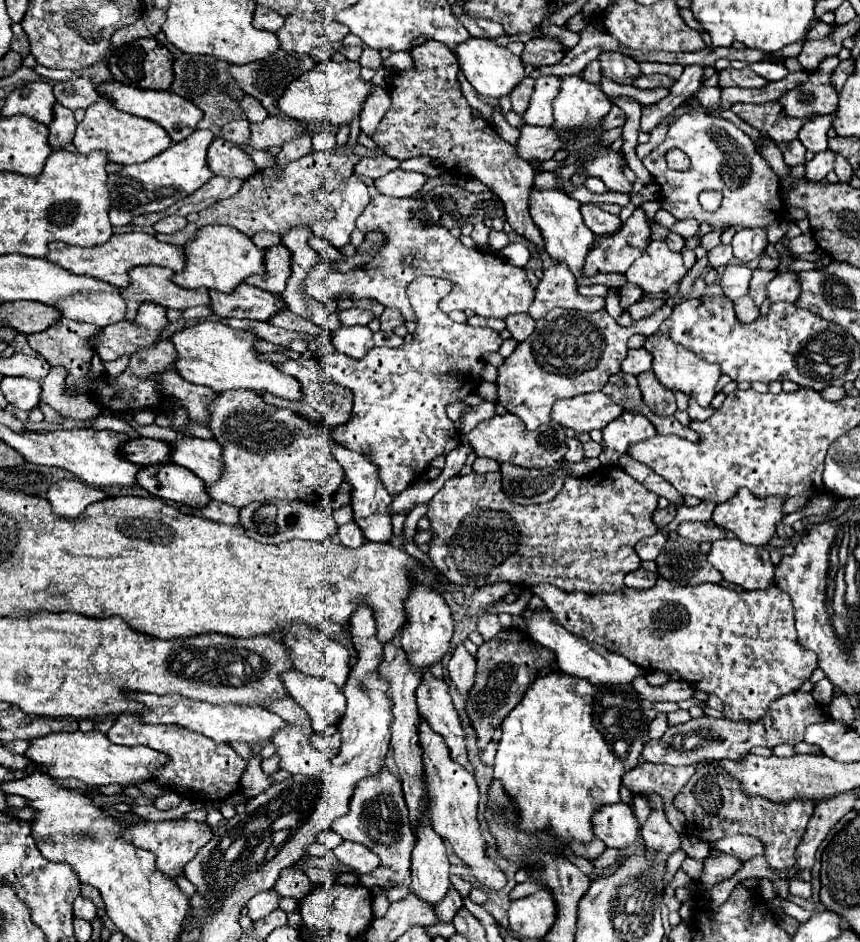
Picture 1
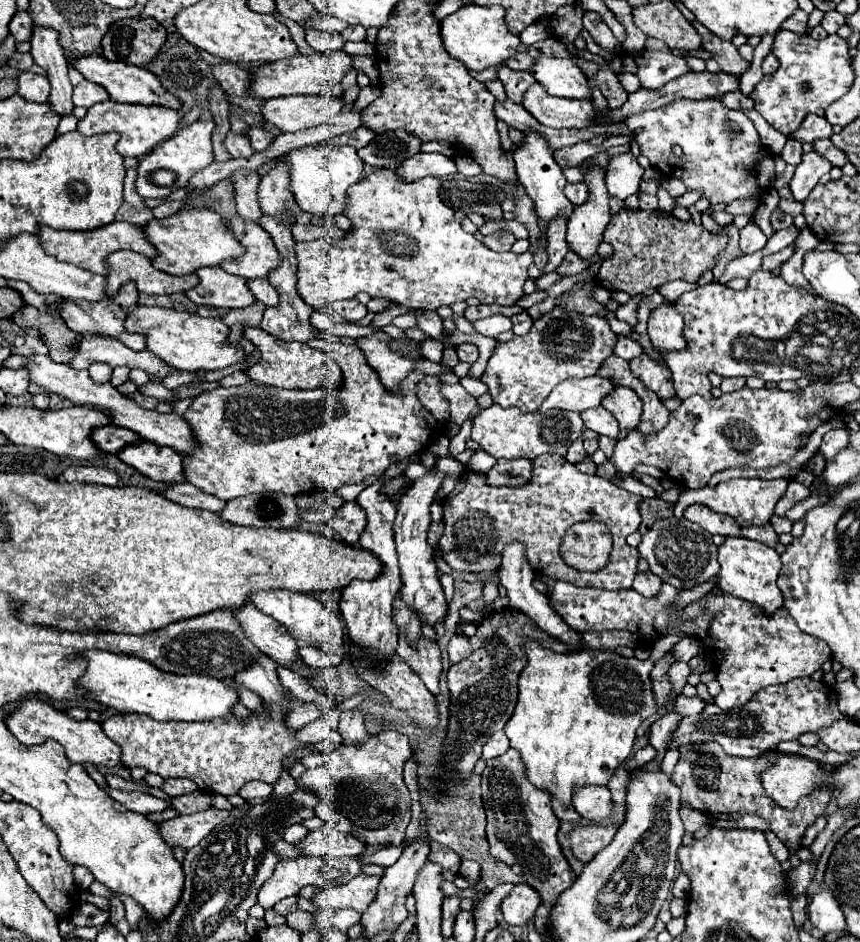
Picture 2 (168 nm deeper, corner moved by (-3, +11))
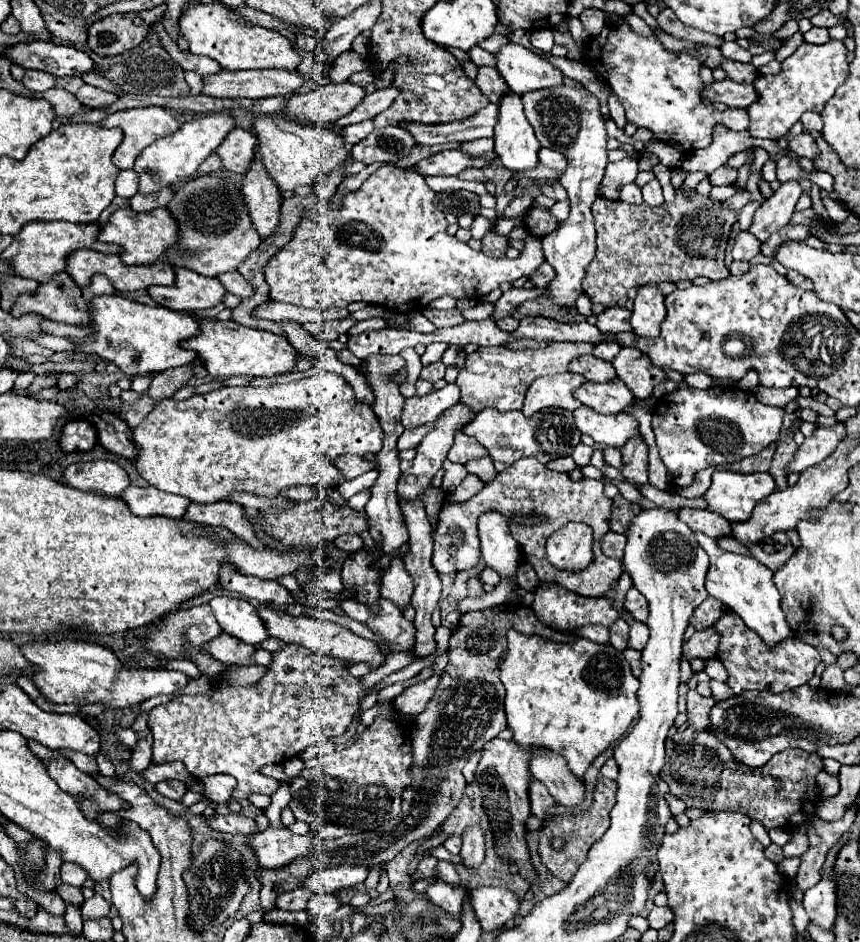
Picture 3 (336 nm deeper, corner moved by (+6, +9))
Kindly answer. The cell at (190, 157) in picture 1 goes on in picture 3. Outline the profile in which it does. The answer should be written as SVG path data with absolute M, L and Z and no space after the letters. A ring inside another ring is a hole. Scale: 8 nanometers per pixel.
M205 113L183 123L179 131L169 137L155 141L147 147L135 161L135 171L139 173L139 193L155 193L161 187L173 185L197 173L197 167L223 143L229 131L235 129L235 119L231 113Z

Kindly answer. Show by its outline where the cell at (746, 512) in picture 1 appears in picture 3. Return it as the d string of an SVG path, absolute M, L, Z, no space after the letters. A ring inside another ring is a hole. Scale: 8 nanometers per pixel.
M715 471L713 473L713 483L709 491L703 495L703 499L709 503L709 509L723 515L731 523L747 521L753 513L753 507L771 495L775 491L775 481L769 473L733 473L733 471Z

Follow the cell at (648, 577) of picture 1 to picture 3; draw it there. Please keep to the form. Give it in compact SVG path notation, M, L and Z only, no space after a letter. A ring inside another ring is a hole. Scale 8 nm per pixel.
M631 587L631 589L627 591L625 609L633 615L635 621L639 621L639 623L647 623L647 599L645 599L635 587Z

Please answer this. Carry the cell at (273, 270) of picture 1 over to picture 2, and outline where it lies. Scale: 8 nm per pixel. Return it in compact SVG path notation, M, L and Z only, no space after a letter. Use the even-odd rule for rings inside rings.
M242 217L228 219L228 225L236 239L246 247L246 253L238 259L224 261L222 269L240 275L246 279L256 279L256 277L268 277L272 269L278 269L282 257L280 251L276 249L272 237L256 223L246 223Z

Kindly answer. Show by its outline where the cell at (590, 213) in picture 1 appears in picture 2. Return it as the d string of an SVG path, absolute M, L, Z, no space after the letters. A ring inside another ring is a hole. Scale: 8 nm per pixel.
M568 183L564 193L574 205L584 205L584 201L588 201L588 187L584 183Z

